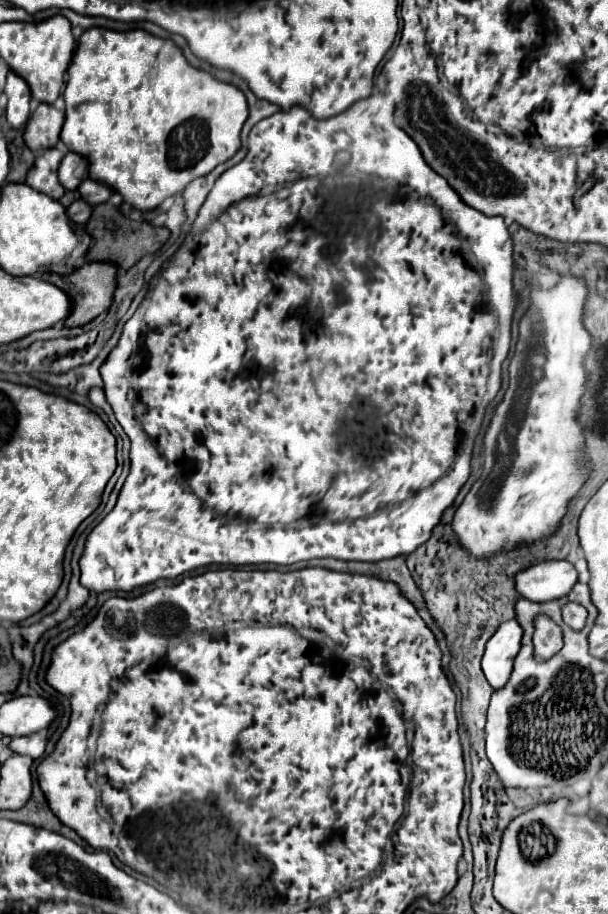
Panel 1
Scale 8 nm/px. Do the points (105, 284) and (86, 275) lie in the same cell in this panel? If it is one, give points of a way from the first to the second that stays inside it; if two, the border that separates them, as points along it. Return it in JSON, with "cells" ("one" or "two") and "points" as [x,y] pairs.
{"cells":"one","points":[[97,278]]}

